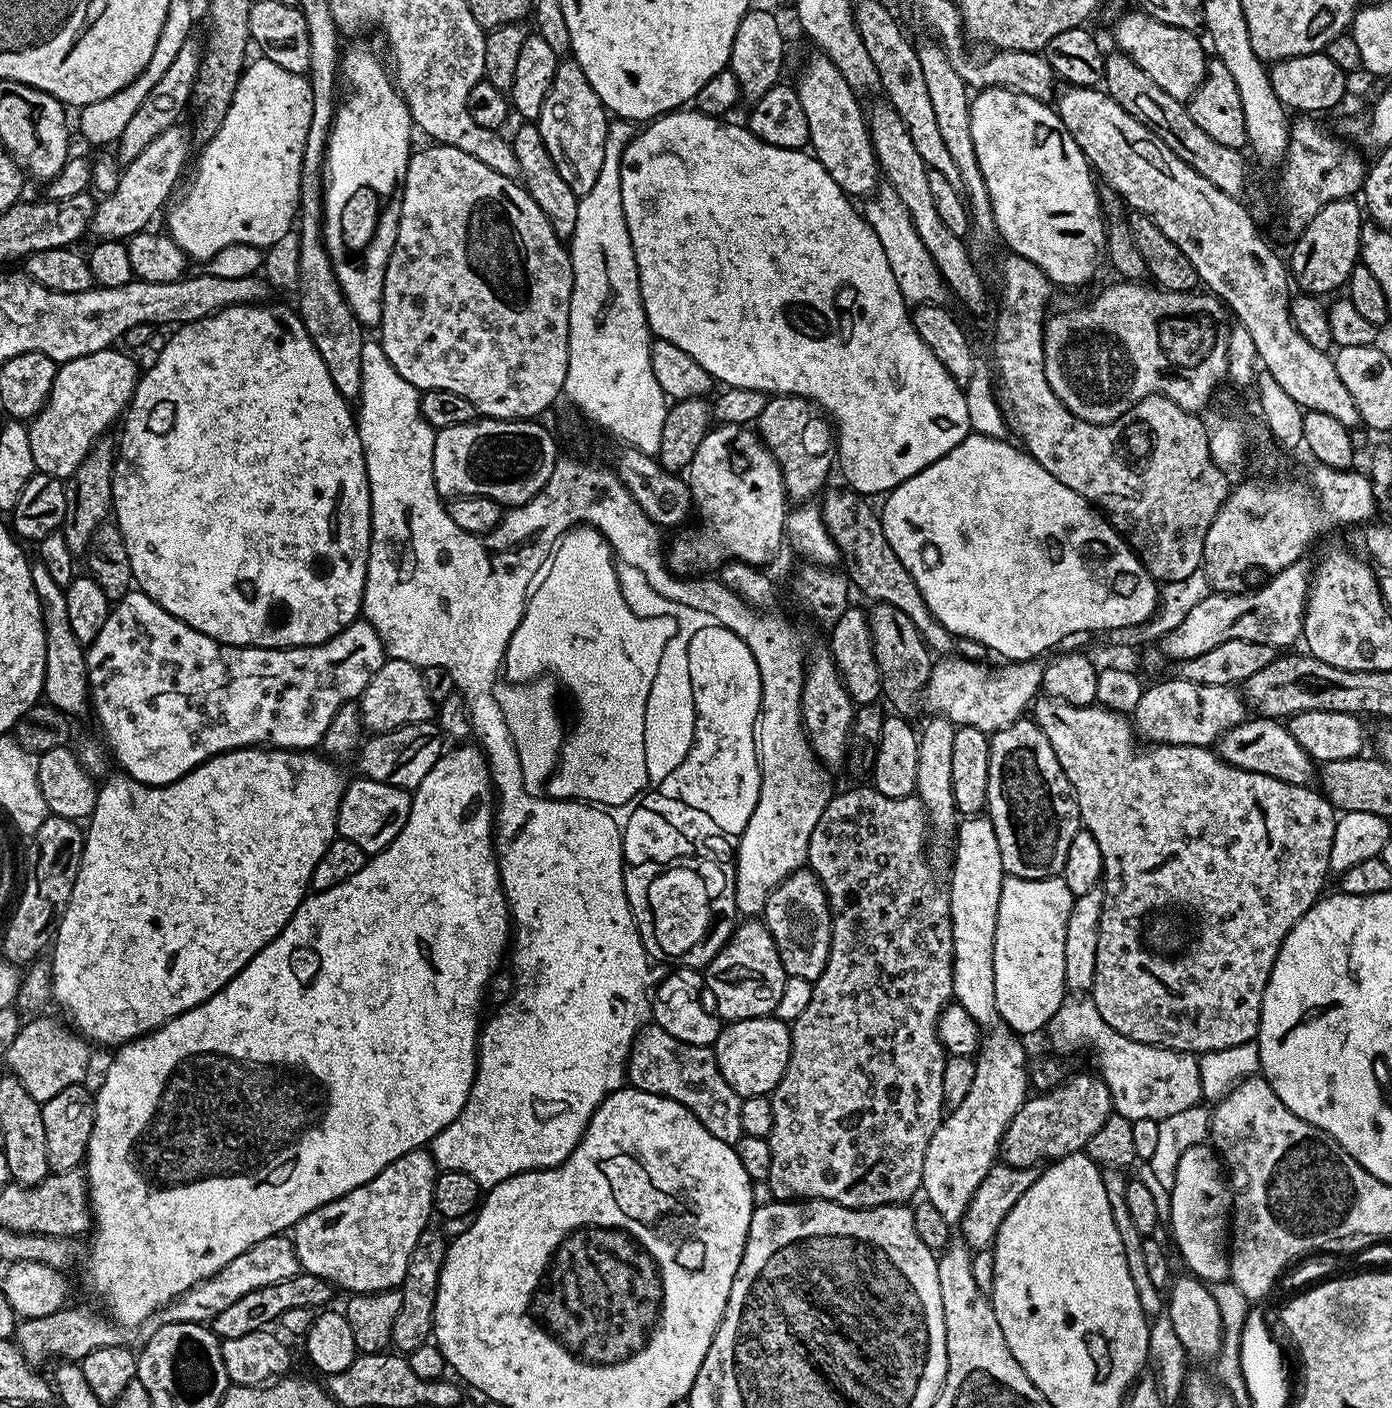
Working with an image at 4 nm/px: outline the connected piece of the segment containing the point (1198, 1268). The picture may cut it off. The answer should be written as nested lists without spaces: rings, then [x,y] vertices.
[[[1207,1143],[1190,1146],[1177,1164],[1174,1186],[1170,1193],[1172,1199],[1172,1236],[1180,1247],[1180,1256],[1188,1263],[1187,1271],[1197,1280],[1217,1286],[1229,1279],[1228,1258],[1230,1255],[1230,1217],[1232,1215],[1232,1189],[1225,1173],[1222,1161]]]

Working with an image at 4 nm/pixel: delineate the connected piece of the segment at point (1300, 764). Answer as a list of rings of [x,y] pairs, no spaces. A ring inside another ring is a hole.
[[[1245,718],[1238,726],[1222,733],[1218,741],[1218,754],[1230,766],[1266,774],[1287,784],[1308,786],[1314,780],[1312,757],[1302,750],[1302,746],[1298,746],[1298,742],[1294,742],[1294,734],[1290,734],[1290,730],[1280,720]]]

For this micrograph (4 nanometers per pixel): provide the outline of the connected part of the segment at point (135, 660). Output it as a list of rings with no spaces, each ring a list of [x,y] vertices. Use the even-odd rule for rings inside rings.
[[[139,590],[127,592],[121,600],[111,605],[106,623],[102,625],[98,638],[94,638],[94,642],[87,645],[86,655],[91,711],[94,716],[96,712],[97,718],[100,719],[104,740],[112,747],[117,762],[124,767],[121,769],[143,784],[172,784],[198,765],[206,763],[211,756],[221,756],[224,752],[233,752],[236,748],[267,746],[293,750],[315,749],[323,741],[326,726],[330,726],[330,718],[338,714],[341,706],[355,701],[363,694],[367,683],[374,677],[374,674],[378,673],[386,659],[384,643],[380,641],[376,627],[363,618],[355,620],[349,628],[341,628],[340,633],[326,642],[312,644],[308,648],[236,648],[233,644],[219,644],[214,638],[186,626],[186,622],[162,610],[158,602],[154,602],[146,593]]]

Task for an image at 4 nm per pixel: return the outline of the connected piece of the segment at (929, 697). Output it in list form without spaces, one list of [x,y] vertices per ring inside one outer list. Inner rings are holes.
[[[944,654],[939,657],[932,665],[932,673],[930,674],[930,678],[928,679],[928,685],[924,687],[924,691],[922,693],[922,704],[926,709],[929,708],[929,713],[935,714],[937,716],[946,717],[951,724],[955,724],[957,726],[974,726],[978,730],[982,730],[983,732],[987,732],[989,734],[993,732],[997,732],[999,728],[1005,728],[1006,726],[1010,726],[1014,721],[1021,719],[1025,715],[1024,712],[1029,711],[1030,705],[1037,699],[1038,693],[1041,691],[1042,685],[1044,683],[1044,664],[1041,663],[1039,659],[1034,660],[1018,660],[1015,662],[1005,663],[1003,666],[1005,668],[987,668],[987,663],[977,662],[975,660],[966,660],[963,656],[959,654]]]

